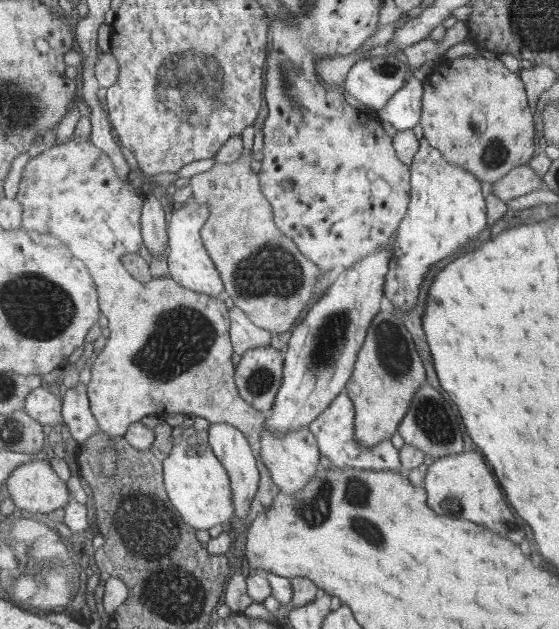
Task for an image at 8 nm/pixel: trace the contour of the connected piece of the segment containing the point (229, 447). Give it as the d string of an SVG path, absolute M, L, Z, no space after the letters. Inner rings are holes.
M213 423L209 425L209 439L216 457L221 460L225 470L228 472L232 481L232 502L233 507L237 509L235 519L246 522L246 518L251 516L251 507L260 489L261 477L259 459L253 451L253 446L240 428L231 423Z

